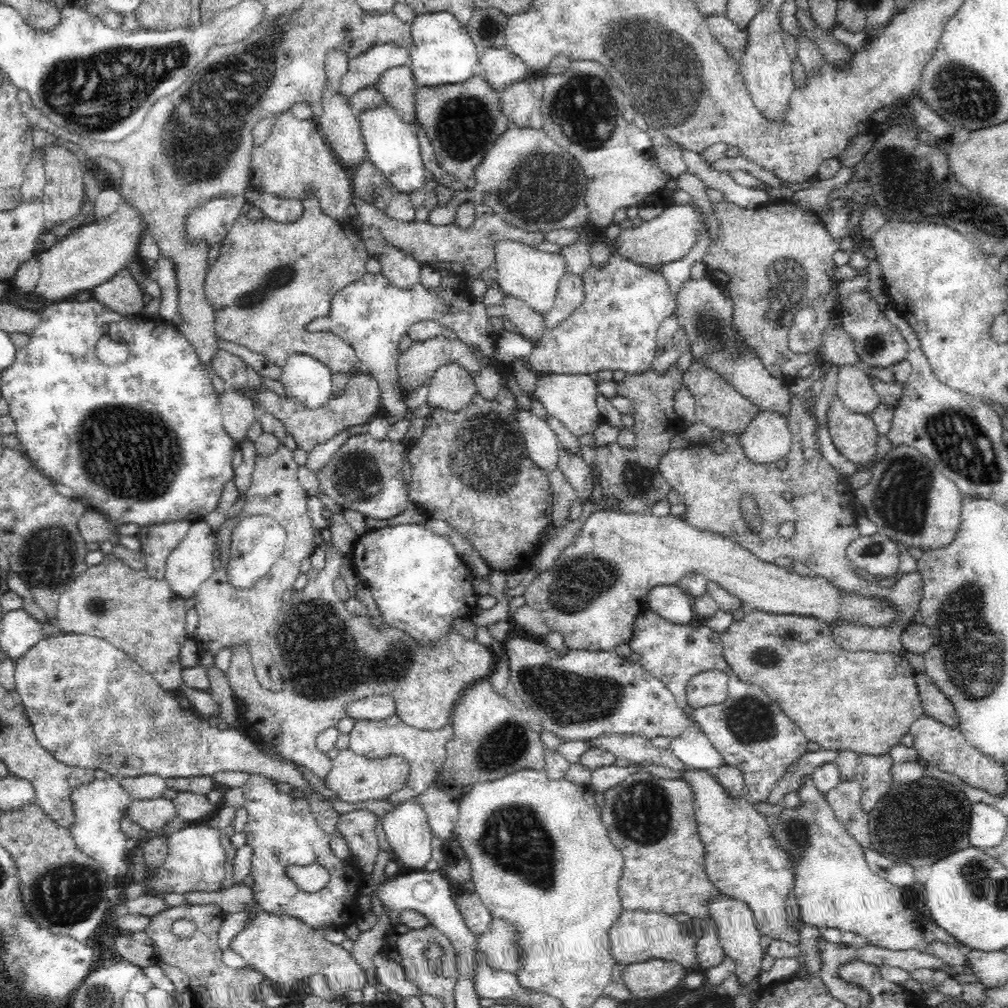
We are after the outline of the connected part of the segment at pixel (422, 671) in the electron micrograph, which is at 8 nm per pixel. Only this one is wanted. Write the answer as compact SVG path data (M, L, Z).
M318 530L316 546L326 550L326 568L316 572L304 590L292 590L292 594L288 594L274 626L270 628L274 638L274 658L284 678L284 690L264 690L250 668L250 660L246 660L246 652L238 652L238 656L234 654L234 660L230 660L228 680L240 708L240 732L254 744L270 746L282 760L294 762L298 768L302 766L324 780L332 770L332 760L326 752L318 750L318 734L336 728L340 720L348 718L348 704L370 696L390 696L396 704L396 716L402 718L404 724L418 730L446 728L452 724L454 708L464 692L478 680L490 678L492 660L496 660L496 654L492 654L488 646L464 638L460 632L446 632L446 640L442 640L442 644L420 644L420 640L412 640L406 632L400 632L400 628L392 628L390 624L382 624L380 628L374 626L366 612L360 616L350 616L334 586L342 566L340 550L328 540L328 534Z

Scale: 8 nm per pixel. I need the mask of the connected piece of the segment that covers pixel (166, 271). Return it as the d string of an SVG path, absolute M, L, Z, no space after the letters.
M160 256L156 266L150 270L150 278L162 288L162 304L160 304L160 320L166 326L172 326L172 318L178 312L178 284L174 262Z

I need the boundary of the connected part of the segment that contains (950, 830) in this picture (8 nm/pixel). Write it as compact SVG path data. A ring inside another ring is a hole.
M926 778L908 782L908 784L892 784L890 792L882 796L874 810L868 812L868 834L870 846L876 854L886 856L896 864L918 862L918 868L924 862L932 864L940 858L948 858L950 852L960 852L970 848L968 830L972 816L972 802L966 794L938 778ZM960 842L960 846L958 846ZM966 844L966 846L962 846Z

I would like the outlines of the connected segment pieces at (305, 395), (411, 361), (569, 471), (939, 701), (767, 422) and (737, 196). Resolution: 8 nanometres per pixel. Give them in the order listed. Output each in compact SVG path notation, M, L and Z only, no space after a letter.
M294 354L288 358L288 364L280 370L280 382L286 388L286 396L296 400L298 404L302 404L302 408L308 408L308 410L322 408L324 404L328 404L334 398L330 370L306 354Z
M444 336L428 338L420 342L412 342L410 350L400 356L398 372L400 372L400 384L406 394L410 394L416 388L428 386L436 374L438 368L444 364L460 364L466 368L472 376L476 376L480 366L476 358L470 354L468 344L464 342L452 342Z
M560 450L560 462L558 462L560 470L564 472L566 480L572 484L572 488L576 490L578 496L582 496L582 500L588 500L590 494L594 492L594 482L592 482L592 468L580 458L568 456L564 450Z
M918 672L916 680L918 680L924 716L930 716L942 724L948 724L950 728L960 728L960 718L958 718L954 704L938 690L934 680L930 676L926 676L924 672Z
M760 412L742 436L728 436L726 444L730 442L740 444L748 460L756 464L776 464L790 454L792 432L776 412Z
M684 150L684 162L688 172L698 176L702 182L706 182L708 188L716 188L724 194L724 200L742 208L758 208L760 204L768 204L768 192L756 190L756 188L744 188L732 182L732 178L726 172L710 172L708 162L702 158L702 154Z

